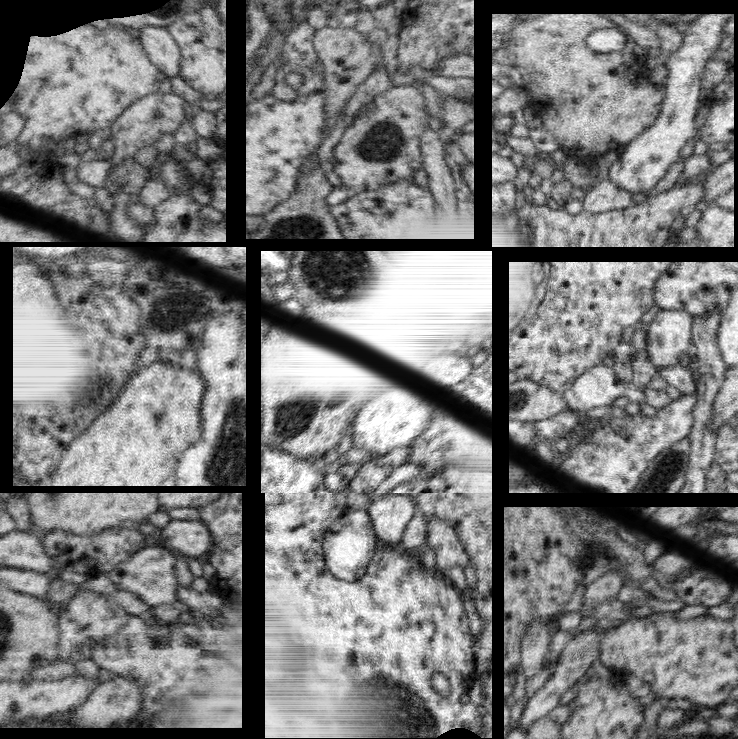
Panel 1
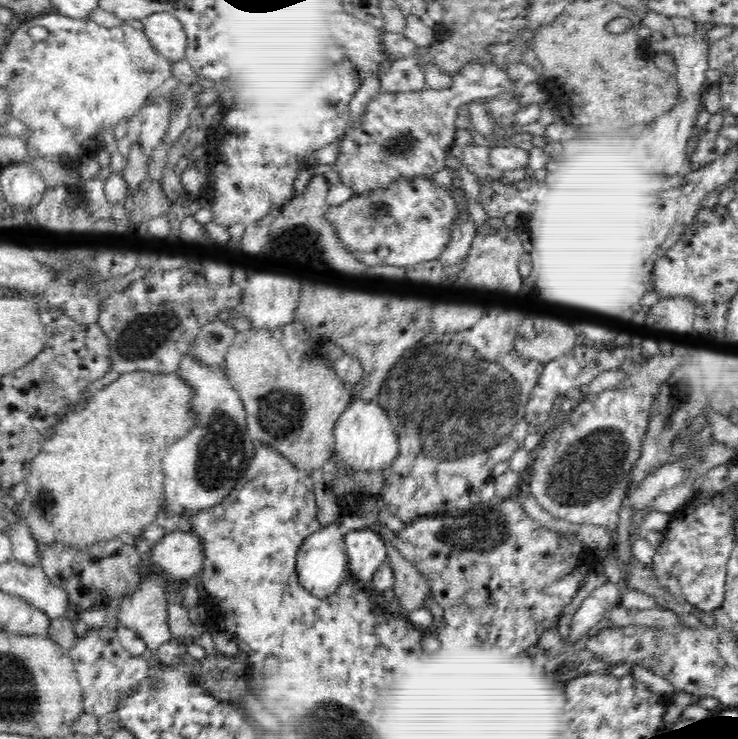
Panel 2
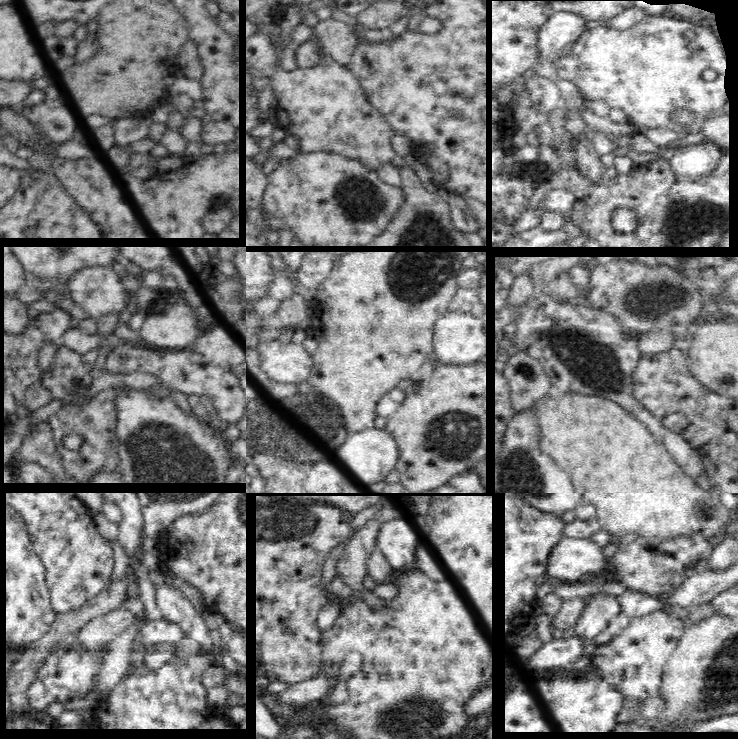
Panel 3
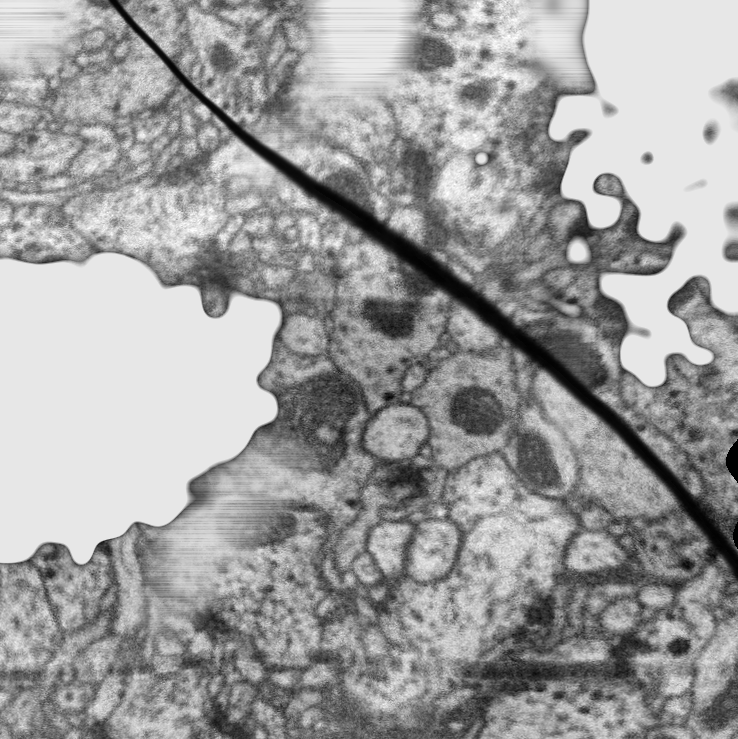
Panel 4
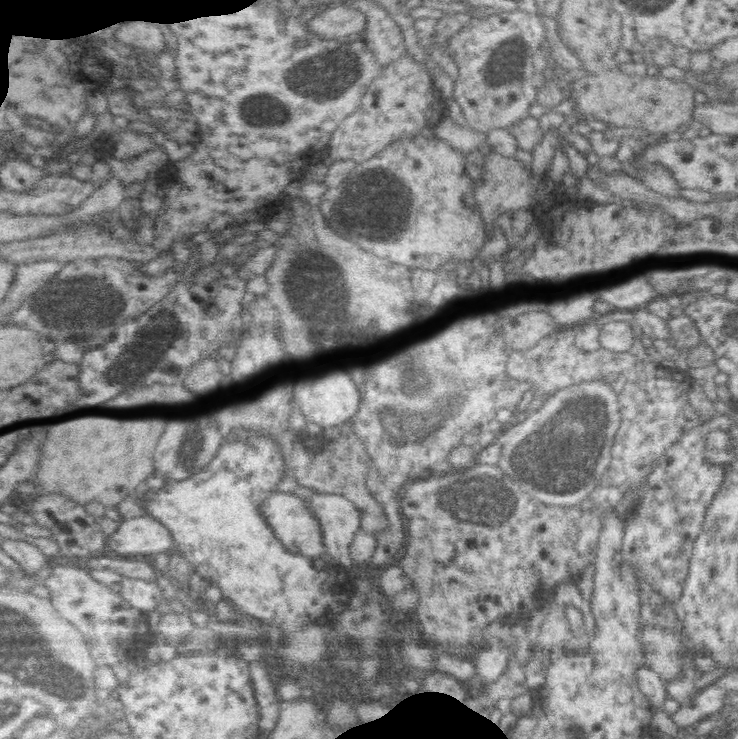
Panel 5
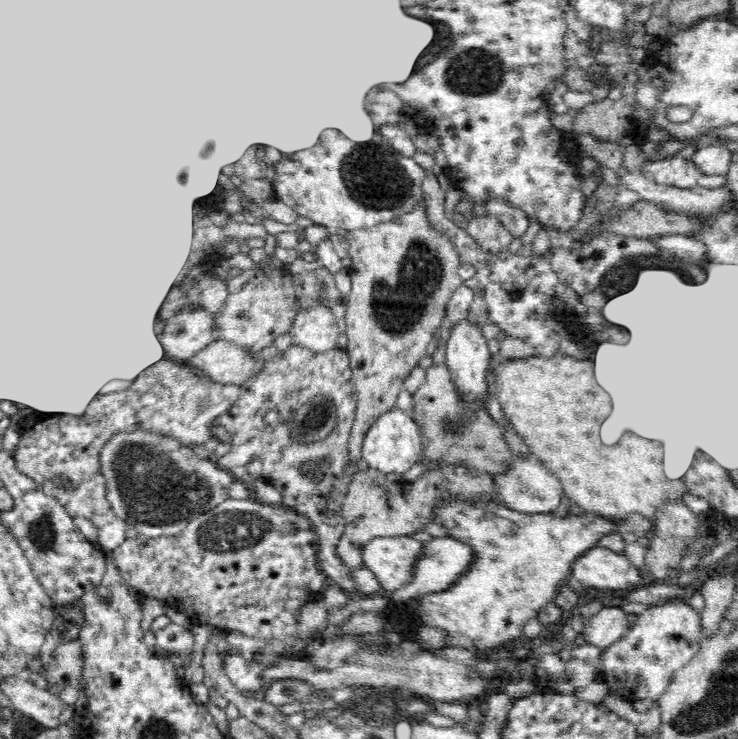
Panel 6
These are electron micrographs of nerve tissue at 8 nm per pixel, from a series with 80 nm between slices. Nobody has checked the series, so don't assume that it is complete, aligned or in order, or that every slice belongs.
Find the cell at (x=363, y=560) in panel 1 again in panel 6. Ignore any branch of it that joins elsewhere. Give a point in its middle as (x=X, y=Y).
(x=443, y=557)

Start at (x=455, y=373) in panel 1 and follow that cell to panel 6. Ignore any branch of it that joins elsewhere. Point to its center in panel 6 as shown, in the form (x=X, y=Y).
(x=319, y=329)

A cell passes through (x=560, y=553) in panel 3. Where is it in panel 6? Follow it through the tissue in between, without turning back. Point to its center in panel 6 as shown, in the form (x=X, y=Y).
(x=597, y=568)

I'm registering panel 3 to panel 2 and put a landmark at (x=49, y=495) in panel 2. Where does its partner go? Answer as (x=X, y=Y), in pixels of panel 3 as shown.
(x=700, y=506)

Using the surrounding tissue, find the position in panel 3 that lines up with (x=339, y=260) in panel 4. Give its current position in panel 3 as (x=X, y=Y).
(x=322, y=288)

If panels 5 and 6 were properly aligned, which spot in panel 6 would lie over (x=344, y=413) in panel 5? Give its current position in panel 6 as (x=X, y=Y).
(x=368, y=461)

